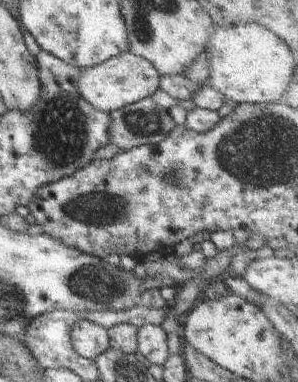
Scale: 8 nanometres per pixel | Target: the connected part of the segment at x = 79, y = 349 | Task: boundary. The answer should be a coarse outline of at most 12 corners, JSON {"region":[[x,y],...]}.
{"region":[[77,320],[71,345],[79,356],[95,361],[110,350],[104,325]]}

